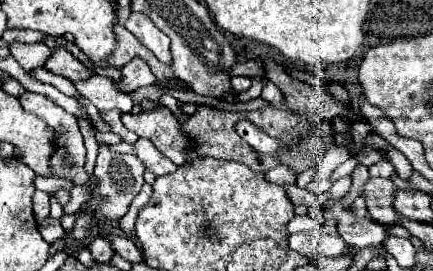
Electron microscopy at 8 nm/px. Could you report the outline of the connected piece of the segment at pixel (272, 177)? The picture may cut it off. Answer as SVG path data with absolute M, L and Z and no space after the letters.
M285 166L275 167L271 169L269 173L265 173L265 177L271 181L271 183L277 183L277 185L289 185L296 183L296 175Z

